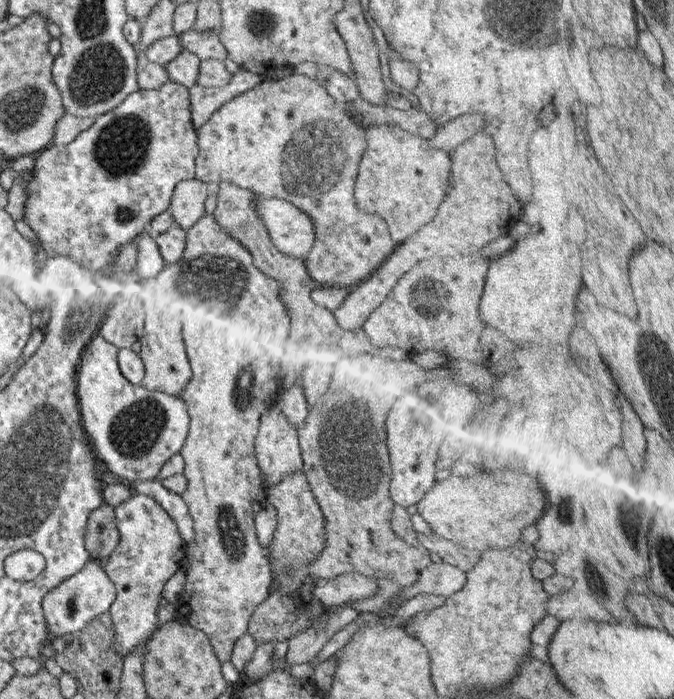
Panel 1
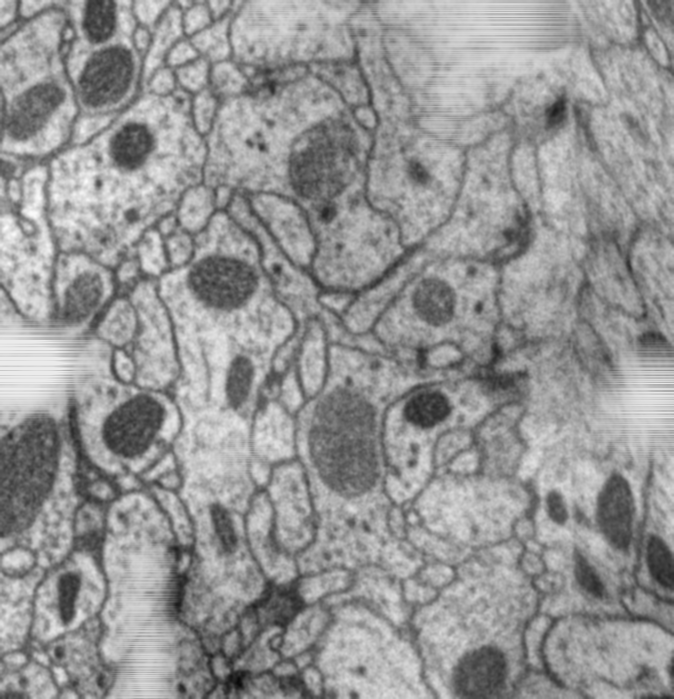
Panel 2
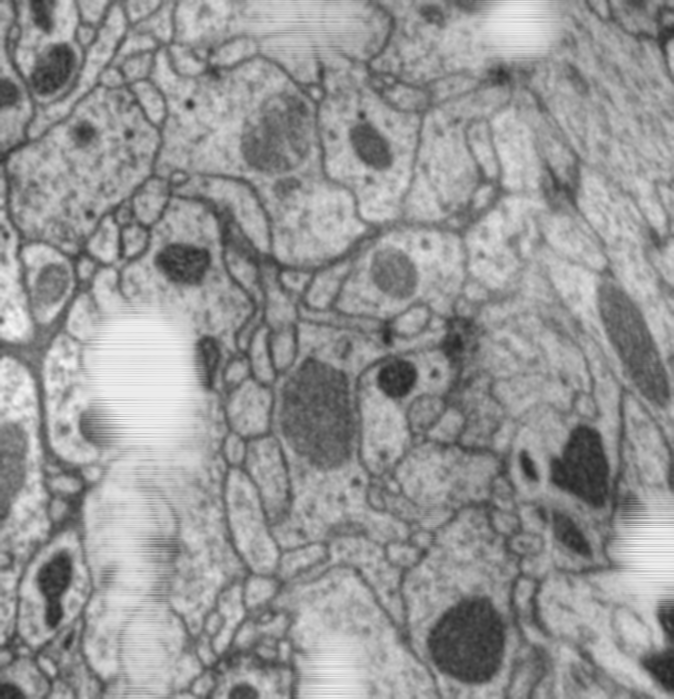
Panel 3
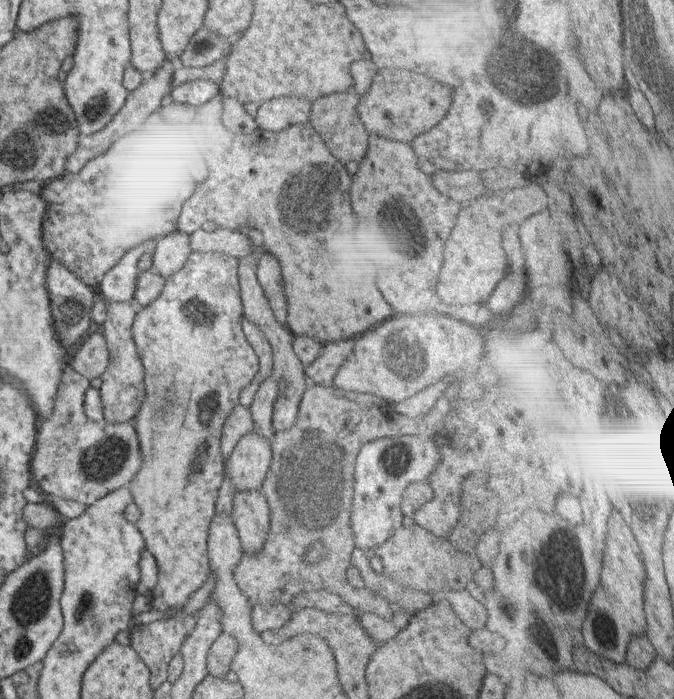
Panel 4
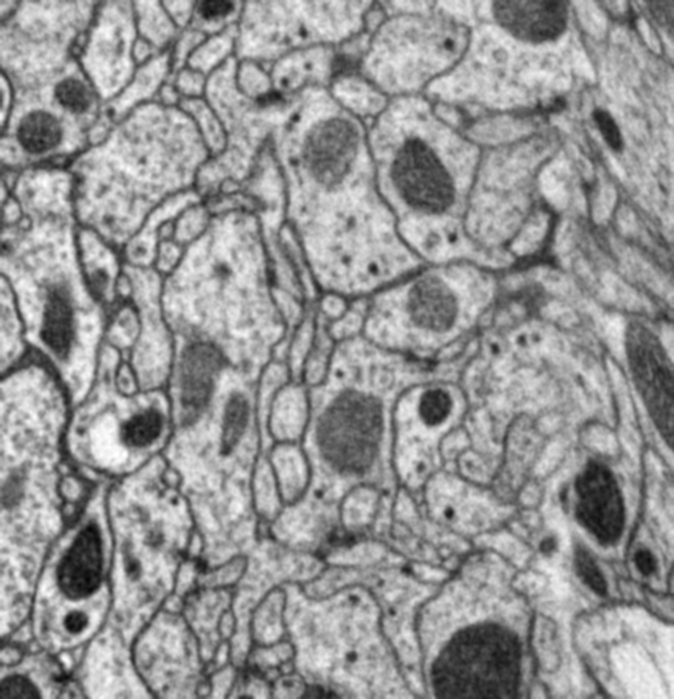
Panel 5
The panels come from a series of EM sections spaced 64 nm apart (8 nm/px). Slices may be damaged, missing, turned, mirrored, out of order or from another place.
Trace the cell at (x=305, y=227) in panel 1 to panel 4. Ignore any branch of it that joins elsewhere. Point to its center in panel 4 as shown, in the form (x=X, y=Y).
(x=222, y=241)

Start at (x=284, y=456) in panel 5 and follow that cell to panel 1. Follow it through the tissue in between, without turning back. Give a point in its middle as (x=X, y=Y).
(x=301, y=536)

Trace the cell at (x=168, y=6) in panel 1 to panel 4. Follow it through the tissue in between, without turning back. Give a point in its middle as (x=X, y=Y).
(x=147, y=99)

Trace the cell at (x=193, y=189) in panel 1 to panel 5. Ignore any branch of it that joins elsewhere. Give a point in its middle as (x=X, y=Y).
(x=190, y=225)

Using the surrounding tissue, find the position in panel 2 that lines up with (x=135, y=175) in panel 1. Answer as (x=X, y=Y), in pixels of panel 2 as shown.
(x=143, y=177)

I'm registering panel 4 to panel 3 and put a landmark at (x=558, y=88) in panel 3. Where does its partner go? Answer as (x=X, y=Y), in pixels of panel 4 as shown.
(x=594, y=195)

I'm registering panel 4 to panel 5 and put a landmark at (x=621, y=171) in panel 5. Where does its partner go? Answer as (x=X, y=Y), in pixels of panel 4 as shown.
(x=602, y=237)

